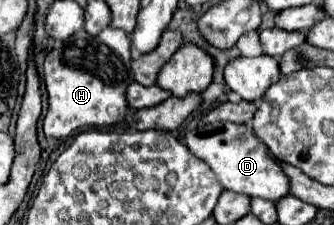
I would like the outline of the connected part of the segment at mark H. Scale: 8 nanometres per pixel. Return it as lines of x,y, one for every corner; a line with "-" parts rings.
108,26
98,36
90,36
86,30
76,32
70,36
62,48
56,48
46,54
44,60
44,82
48,90
48,112
44,116
44,134
46,138
64,140
72,132
80,128
94,128
94,126
114,126
120,118
128,112
126,104
126,88
134,80
130,68
130,40
128,34

